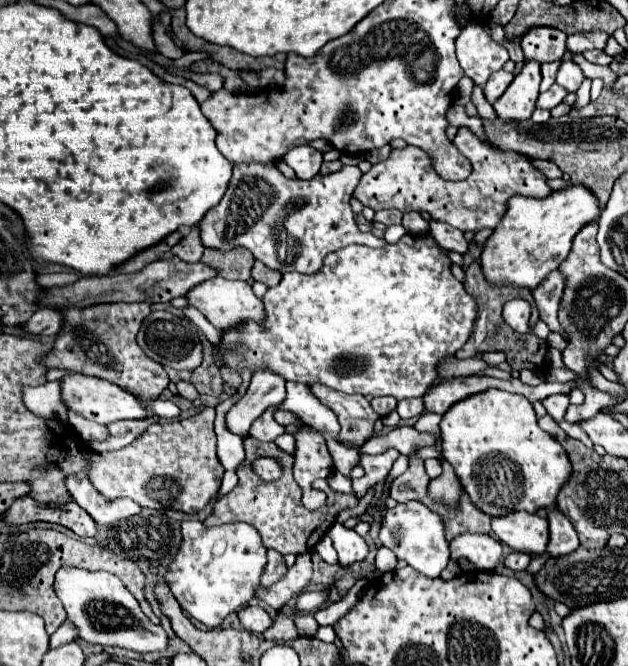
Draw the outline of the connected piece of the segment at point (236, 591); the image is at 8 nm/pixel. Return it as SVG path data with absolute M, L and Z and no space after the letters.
M185 519L181 523L181 537L181 545L167 565L165 581L189 617L215 629L227 615L241 611L255 597L267 565L267 549L261 543L259 531L249 523L205 527L199 519Z

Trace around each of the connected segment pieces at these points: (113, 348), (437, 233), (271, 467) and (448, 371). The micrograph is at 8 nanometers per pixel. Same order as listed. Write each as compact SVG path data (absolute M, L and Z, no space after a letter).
M117 303L117 305L95 305L89 309L61 309L65 325L57 335L51 353L43 359L45 365L57 369L71 369L83 375L107 379L127 391L131 391L143 405L157 399L169 385L165 369L147 357L137 345L137 333L143 319L149 315L149 303Z
M429 221L429 231L437 239L437 243L441 247L445 247L447 251L455 251L455 253L461 253L461 255L467 253L469 241L465 239L463 231L453 229L451 225L445 225L445 223L437 223L437 221Z
M257 459L253 463L255 473L263 479L263 481L275 481L277 477L281 477L281 469L277 469L277 461L269 461L269 459Z
M449 357L441 363L439 367L439 375L443 379L447 377L457 377L457 375L471 375L471 373L479 373L487 367L485 361L481 359L465 359L465 361L457 361L455 357Z

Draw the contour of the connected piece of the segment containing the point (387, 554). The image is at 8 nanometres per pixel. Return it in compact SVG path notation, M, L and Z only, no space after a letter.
M381 547L377 551L375 567L381 573L386 573L395 569L397 561L397 557L390 549L387 549L386 547Z

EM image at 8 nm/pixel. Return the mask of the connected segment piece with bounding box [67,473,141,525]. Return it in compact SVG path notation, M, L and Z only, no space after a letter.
M79 473L77 477L69 477L67 489L77 501L77 505L85 509L99 525L115 525L121 519L141 513L141 505L137 505L135 501L129 501L129 499L105 501L105 497L101 497L101 493L97 493L97 489L89 485L89 479L85 477L85 473Z

